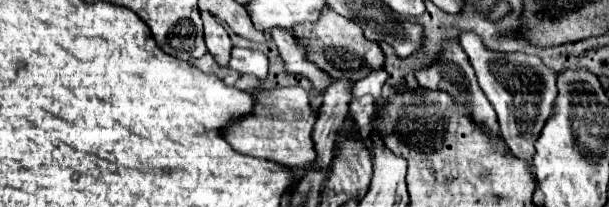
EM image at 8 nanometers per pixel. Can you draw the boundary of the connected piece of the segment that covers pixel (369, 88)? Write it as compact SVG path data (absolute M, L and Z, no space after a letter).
M385 68L377 70L377 72L375 72L375 70L369 72L363 80L359 80L359 82L353 84L353 98L371 94L375 100L379 100L379 98L381 98L381 88L383 88L385 80L387 80L387 72L385 72Z

